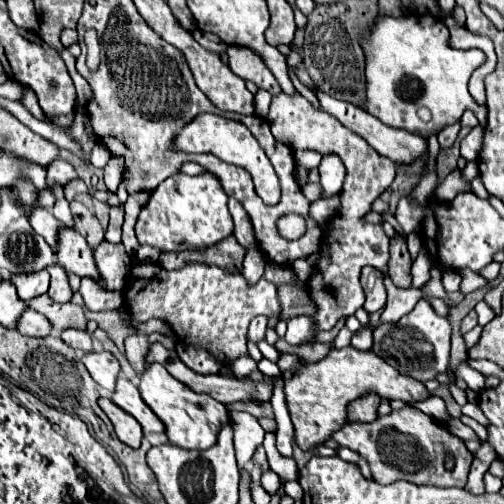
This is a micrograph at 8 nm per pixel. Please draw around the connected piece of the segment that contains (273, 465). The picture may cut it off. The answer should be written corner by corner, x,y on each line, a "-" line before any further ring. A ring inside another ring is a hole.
265,434
265,442
263,442
263,448
267,452
267,458
269,458
269,468
273,472
277,472
281,478
285,480
297,480
297,466
295,466
295,460
293,458
285,458
277,452
275,448
275,434

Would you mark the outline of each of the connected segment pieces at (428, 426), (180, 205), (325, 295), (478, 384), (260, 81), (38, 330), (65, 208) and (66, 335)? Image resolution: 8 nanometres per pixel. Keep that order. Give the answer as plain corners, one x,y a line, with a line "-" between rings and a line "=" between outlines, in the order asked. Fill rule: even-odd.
413,406
393,410
387,416
379,416
375,422
347,422
337,434
333,434
343,448
361,454
373,472
373,480
379,484
393,484
405,480
417,486
439,486
463,488
467,484
467,474
471,468
471,454
467,452
463,440
445,432
437,420
419,412
-
445,452
455,454
455,468
445,468
=
183,172
167,178
150,194
149,204
143,206
139,212
135,234
139,244
151,244
157,246
161,252
181,252
181,250
195,250
195,248
209,248
217,244
219,240
233,234
233,218
227,210
227,194
221,188
219,180
205,172
201,176
187,176
=
299,92
275,94
269,106
267,122
273,136
281,144
291,146
293,150
317,150
321,154
335,154
345,166
345,182
339,194
341,206
331,216
327,236
323,238
327,244
327,254
321,252
321,258
317,260
309,276
309,296
317,308
311,316
315,332
331,330
339,322
339,318
349,318
363,306
365,294
359,284
363,266
373,266
375,270
379,270
383,274
383,282
391,280
387,274
389,238
381,226
367,224
363,222
363,218
371,212
371,204
375,202
375,198
379,198
391,186
397,168
389,158
371,148
365,138
345,128
335,116
329,116
325,110
319,108
315,110
313,104
=
461,362
461,364
459,364
459,368
457,368
457,372
459,372
459,378
463,378
463,380
469,384
469,388
471,388
471,390
481,392
481,390
485,388
485,376
483,376
483,374
479,374
477,370
469,368
469,364
467,364
467,362
=
229,46
227,48
227,56
229,56
229,68
231,68
231,72
237,74
239,78
251,80
259,88
269,90
271,94
275,94
275,92
281,90
279,82
271,76
271,70
251,50
241,48
241,46
=
27,308
21,314
19,322
17,322
17,330
21,334
25,334
25,336
37,336
37,338
41,338
41,336
47,336
51,332
51,324
49,324
49,320
43,314
=
55,188
53,190
53,194
57,196
57,204
55,204
55,208
53,208
53,216
65,226
65,228
75,228
75,220
73,220
73,214
71,214
71,210
69,210
69,204
65,202
65,198
63,198
63,194
59,192
61,188
=
69,328
69,330
65,330
65,332
61,334
61,338
63,338
65,344
69,344
71,348
75,348
79,354
85,354
85,352
93,350
93,348
91,348
91,336
89,336
87,332
83,332
83,330
73,330
73,328

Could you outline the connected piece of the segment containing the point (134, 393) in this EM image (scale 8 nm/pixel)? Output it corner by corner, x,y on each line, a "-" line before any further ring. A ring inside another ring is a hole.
119,376
117,378
117,386
115,386
115,392
113,392
111,400
119,408
123,408
127,414
131,414
141,424
143,434
151,434
151,432
163,434
163,428
157,426
157,424
161,424
161,420
143,402
143,398
139,396
137,386
133,386
129,380
125,380
125,376

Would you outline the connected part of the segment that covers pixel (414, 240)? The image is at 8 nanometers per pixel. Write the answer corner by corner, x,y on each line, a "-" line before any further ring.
410,233
407,235
407,248
412,260
415,260
422,247
421,238
423,237
419,233

